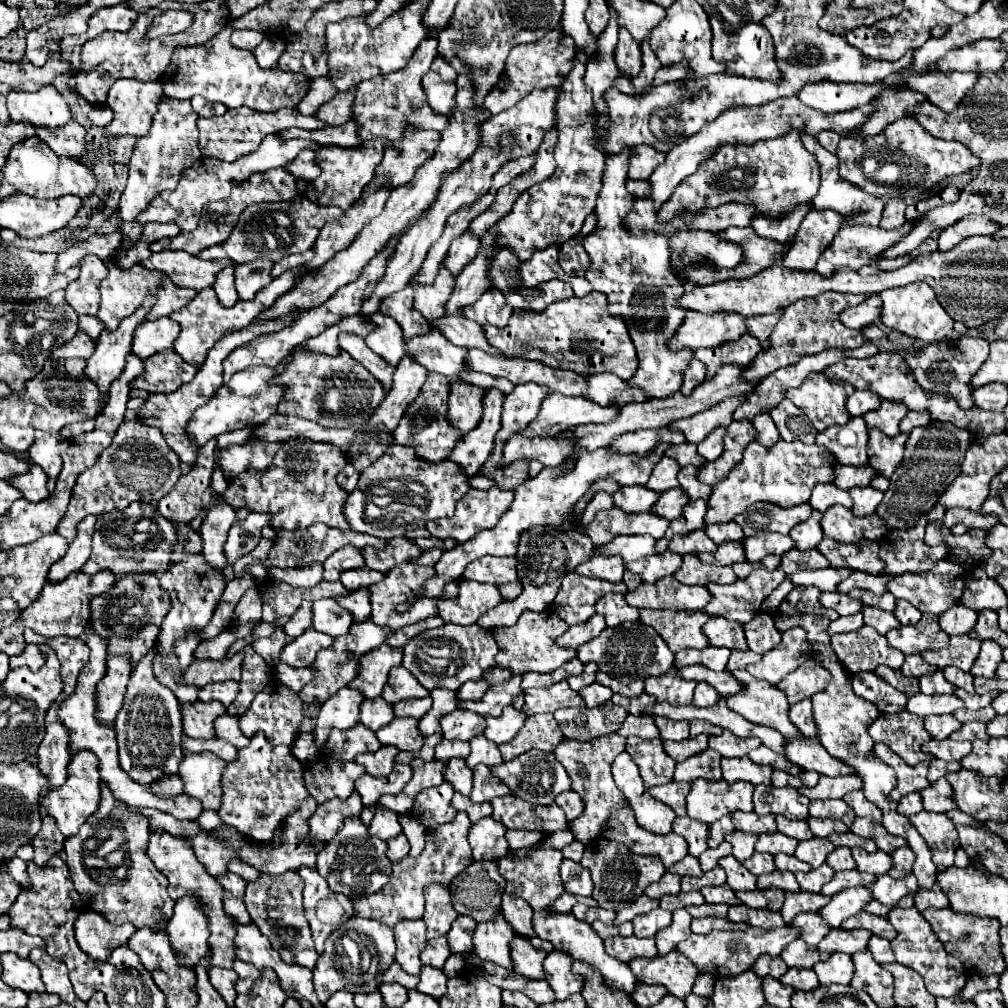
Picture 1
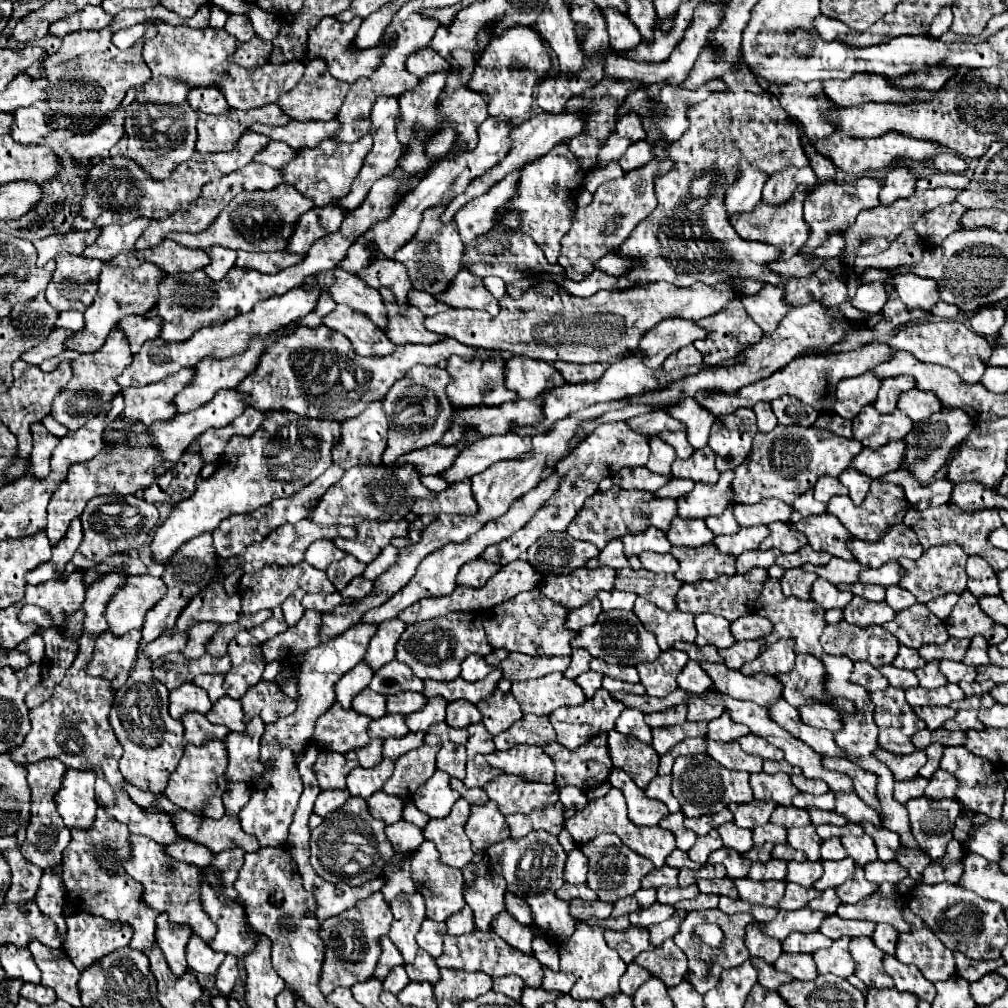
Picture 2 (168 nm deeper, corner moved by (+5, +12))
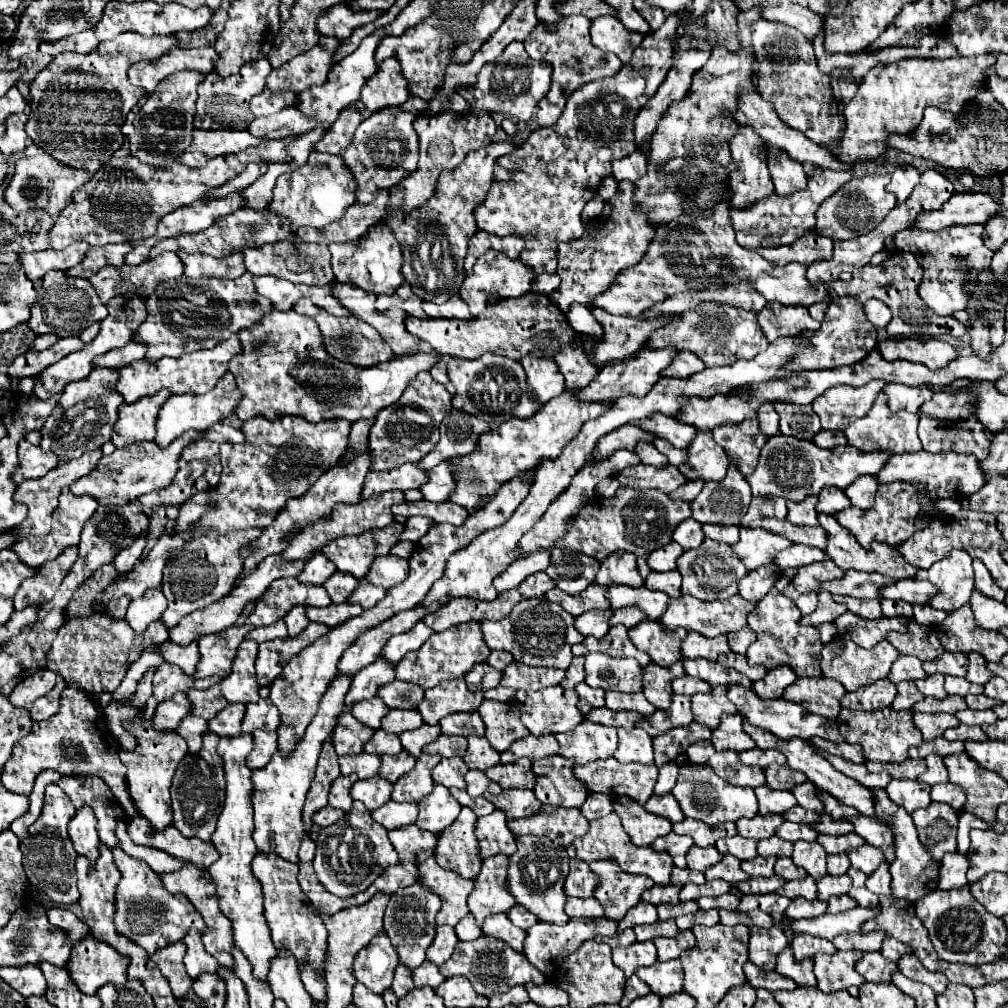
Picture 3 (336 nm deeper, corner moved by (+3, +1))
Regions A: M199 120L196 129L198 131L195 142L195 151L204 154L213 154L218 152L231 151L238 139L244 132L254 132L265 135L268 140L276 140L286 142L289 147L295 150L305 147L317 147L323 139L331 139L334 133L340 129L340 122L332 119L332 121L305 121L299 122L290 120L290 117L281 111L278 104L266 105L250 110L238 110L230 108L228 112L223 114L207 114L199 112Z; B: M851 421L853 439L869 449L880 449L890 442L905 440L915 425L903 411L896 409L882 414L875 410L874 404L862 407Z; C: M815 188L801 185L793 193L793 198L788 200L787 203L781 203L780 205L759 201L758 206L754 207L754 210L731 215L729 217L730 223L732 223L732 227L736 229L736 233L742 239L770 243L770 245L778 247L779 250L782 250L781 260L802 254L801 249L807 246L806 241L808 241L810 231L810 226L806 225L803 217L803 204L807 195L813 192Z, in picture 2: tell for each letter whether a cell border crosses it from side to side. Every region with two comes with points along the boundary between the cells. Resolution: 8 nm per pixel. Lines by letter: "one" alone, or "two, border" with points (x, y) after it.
A: two, border (291, 121), (282, 125), (255, 122), (248, 130)
B: one
C: one

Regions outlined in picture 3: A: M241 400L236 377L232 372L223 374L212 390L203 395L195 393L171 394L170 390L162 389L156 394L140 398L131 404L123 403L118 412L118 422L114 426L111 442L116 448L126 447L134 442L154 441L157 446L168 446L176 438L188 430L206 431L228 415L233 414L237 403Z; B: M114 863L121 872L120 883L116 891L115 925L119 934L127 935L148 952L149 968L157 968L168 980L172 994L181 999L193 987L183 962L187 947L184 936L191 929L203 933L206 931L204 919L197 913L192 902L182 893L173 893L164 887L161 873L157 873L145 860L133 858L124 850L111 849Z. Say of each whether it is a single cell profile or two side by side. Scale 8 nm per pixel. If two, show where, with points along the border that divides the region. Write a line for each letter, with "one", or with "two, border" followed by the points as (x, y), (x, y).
A: two, border (172, 394), (158, 410), (153, 440)
B: two, border (182, 941), (178, 940), (159, 947), (149, 957)

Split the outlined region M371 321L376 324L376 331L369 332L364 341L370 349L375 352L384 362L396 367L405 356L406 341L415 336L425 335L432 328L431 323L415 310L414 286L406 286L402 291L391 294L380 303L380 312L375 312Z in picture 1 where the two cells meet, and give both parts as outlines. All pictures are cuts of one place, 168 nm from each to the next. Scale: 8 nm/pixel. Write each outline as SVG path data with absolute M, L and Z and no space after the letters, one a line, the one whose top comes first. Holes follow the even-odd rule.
M408 285L402 291L385 297L380 303L380 312L399 323L405 342L415 336L425 335L432 328L431 323L415 310L414 286Z
M375 312L371 321L376 324L376 331L369 332L364 341L370 349L375 352L384 362L396 367L405 356L405 340L402 329L395 319L383 312Z

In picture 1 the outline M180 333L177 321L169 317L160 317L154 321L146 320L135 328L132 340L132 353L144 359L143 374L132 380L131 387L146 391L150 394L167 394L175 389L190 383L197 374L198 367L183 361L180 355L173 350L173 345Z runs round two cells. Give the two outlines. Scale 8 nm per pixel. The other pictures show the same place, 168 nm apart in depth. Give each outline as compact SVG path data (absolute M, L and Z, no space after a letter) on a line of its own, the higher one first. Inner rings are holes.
M160 317L154 321L146 320L135 328L132 353L140 359L147 359L160 351L173 349L179 333L179 323L169 317Z
M173 349L160 351L144 359L143 374L132 380L131 387L150 394L167 394L190 383L198 367L183 361Z

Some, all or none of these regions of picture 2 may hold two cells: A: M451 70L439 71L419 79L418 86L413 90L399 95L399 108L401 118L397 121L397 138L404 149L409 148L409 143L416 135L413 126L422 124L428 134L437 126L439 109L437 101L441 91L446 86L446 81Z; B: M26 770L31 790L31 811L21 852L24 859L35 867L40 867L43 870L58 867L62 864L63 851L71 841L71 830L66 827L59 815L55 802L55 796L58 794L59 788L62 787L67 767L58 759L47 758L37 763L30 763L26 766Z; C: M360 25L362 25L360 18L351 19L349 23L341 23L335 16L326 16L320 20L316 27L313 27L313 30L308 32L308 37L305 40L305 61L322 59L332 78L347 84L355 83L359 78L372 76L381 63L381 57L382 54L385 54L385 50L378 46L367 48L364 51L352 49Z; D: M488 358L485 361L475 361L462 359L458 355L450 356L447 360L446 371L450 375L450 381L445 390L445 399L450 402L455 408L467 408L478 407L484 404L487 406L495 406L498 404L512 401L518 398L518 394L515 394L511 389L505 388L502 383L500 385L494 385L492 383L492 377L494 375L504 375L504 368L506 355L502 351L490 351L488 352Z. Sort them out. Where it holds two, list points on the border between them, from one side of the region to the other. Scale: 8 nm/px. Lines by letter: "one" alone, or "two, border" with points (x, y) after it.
A: one
B: one
C: one
D: one

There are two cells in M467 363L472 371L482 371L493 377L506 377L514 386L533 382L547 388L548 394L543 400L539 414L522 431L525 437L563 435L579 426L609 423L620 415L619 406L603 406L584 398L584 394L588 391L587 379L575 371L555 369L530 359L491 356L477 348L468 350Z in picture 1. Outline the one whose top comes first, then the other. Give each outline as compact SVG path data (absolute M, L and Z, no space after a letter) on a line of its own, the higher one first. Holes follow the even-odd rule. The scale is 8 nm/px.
M481 349L468 350L467 363L472 371L483 372L493 377L507 378L514 386L522 383L533 382L546 387L548 392L559 393L565 396L584 396L588 391L586 376L579 375L575 371L560 370L549 367L540 361L532 361L523 358L507 358L505 356L491 356Z
M548 392L539 414L528 423L522 434L528 438L558 436L579 426L609 423L619 415L620 408L616 405L603 406L584 396Z

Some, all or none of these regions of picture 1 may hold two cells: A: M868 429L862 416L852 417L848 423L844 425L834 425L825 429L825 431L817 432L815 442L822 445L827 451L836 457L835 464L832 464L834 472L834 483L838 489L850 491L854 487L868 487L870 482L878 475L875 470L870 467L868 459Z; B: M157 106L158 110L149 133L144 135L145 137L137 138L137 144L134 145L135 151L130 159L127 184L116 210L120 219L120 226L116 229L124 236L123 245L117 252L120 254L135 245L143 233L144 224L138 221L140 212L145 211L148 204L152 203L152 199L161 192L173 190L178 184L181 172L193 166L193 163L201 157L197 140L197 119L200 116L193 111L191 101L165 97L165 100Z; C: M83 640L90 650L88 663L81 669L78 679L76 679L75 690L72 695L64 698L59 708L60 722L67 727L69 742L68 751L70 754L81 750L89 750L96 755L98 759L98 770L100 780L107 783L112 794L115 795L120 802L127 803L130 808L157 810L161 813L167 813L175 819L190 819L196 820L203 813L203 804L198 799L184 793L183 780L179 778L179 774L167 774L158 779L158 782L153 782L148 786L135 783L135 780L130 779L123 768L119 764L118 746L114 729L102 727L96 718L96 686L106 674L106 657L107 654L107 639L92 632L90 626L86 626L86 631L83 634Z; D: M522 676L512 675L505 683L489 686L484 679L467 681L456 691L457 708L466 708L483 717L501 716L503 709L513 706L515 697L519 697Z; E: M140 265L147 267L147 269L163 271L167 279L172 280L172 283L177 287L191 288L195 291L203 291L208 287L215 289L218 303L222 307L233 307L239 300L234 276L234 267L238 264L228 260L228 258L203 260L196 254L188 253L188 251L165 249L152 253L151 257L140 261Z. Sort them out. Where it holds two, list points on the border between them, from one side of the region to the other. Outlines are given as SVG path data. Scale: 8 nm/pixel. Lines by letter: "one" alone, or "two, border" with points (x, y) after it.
A: two, border (836, 462), (852, 464), (854, 466), (867, 465)
B: one
C: two, border (148, 786), (151, 792), (161, 798), (174, 797), (183, 792)
D: two, border (490, 686), (481, 698), (458, 701)
E: two, border (233, 267), (226, 266), (214, 278), (212, 287)

